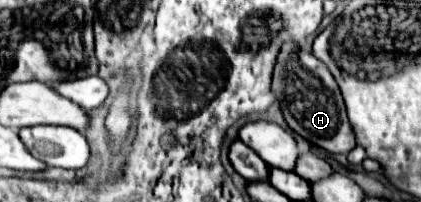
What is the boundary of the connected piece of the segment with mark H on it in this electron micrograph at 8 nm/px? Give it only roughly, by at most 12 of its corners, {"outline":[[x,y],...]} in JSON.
{"outline":[[293,43],[271,91],[287,125],[329,153],[357,145],[341,89]]}

